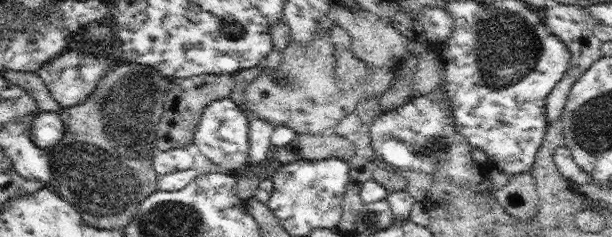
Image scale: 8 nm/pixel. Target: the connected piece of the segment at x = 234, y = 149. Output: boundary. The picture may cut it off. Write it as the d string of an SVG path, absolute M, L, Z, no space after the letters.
M230 97L211 101L203 111L197 130L194 134L195 146L211 163L221 169L221 172L237 172L248 164L249 141L248 130L250 122L248 115L241 106L233 102Z

